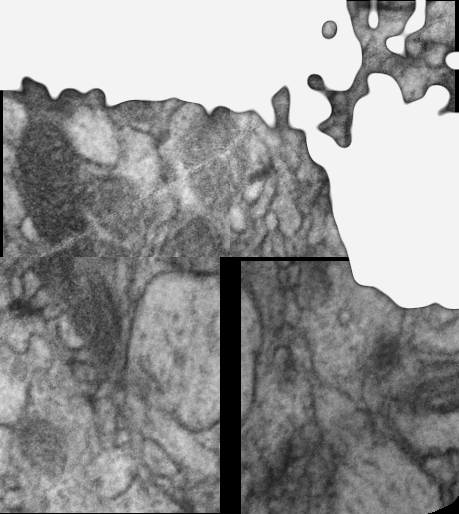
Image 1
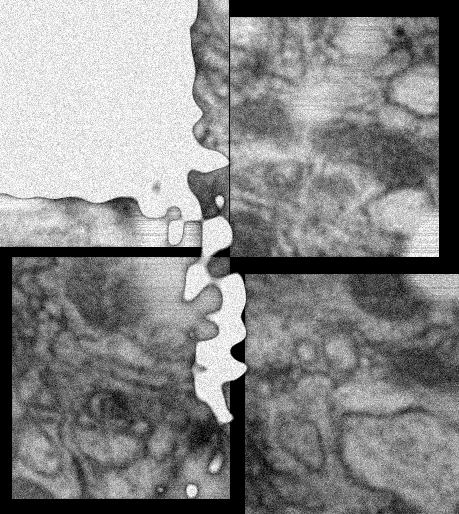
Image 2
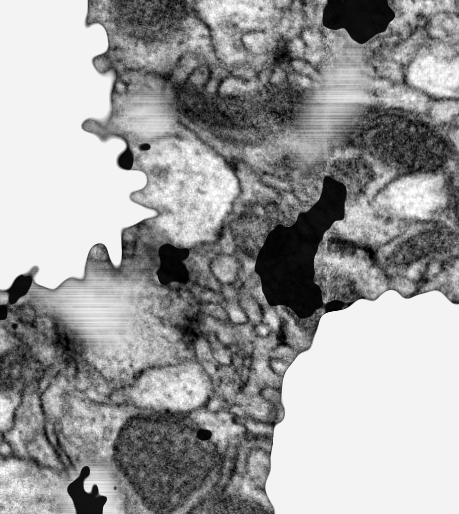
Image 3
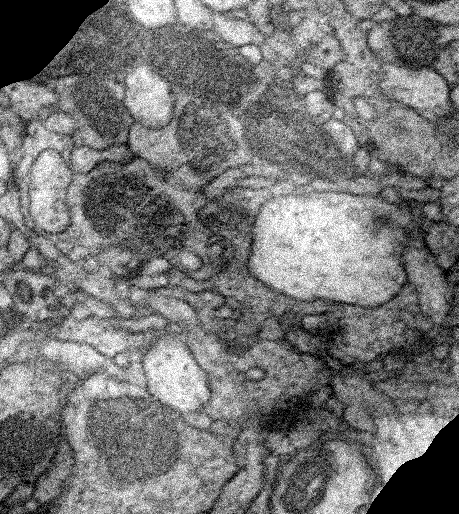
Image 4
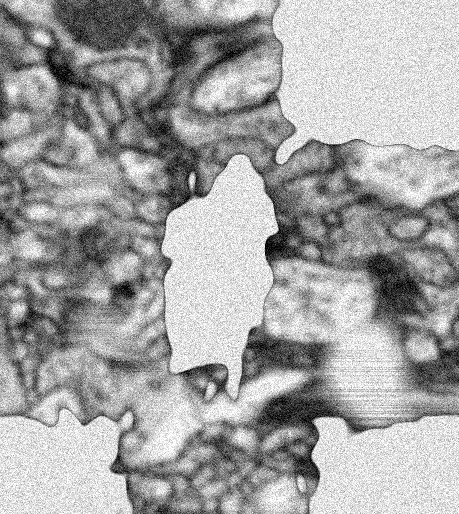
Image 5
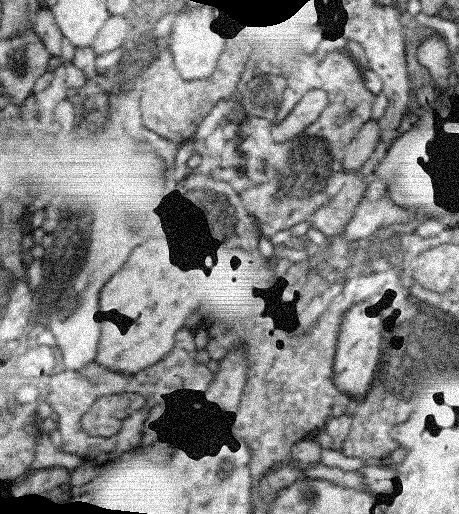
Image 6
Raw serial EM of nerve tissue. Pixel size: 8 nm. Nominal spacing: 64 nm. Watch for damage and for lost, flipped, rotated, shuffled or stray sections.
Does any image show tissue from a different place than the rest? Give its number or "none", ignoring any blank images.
none

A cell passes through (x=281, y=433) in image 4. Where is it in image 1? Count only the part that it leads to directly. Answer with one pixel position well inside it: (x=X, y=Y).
(x=399, y=379)

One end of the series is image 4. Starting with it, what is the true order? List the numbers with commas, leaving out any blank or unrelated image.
4, 1, 3, 2, 6, 5

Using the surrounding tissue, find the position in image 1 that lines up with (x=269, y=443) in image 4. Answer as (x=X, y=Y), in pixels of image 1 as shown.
(x=409, y=347)

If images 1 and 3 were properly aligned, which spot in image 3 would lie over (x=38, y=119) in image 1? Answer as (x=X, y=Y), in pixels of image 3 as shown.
(x=447, y=160)

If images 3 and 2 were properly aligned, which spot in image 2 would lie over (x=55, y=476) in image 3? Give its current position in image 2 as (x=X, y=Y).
(x=54, y=209)

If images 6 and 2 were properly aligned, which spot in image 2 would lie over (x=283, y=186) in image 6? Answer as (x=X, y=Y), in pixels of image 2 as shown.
(x=89, y=285)

